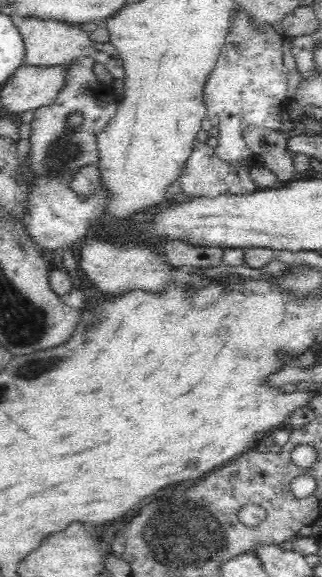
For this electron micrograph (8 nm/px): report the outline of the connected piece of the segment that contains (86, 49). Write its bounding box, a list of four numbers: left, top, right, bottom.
[17,17,124,80]

